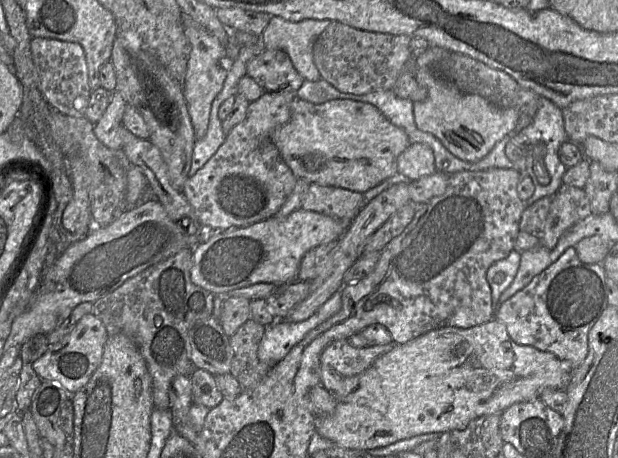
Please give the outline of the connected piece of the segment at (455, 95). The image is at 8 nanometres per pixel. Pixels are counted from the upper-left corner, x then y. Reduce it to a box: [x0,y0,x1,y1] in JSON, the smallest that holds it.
[413,46,519,162]

